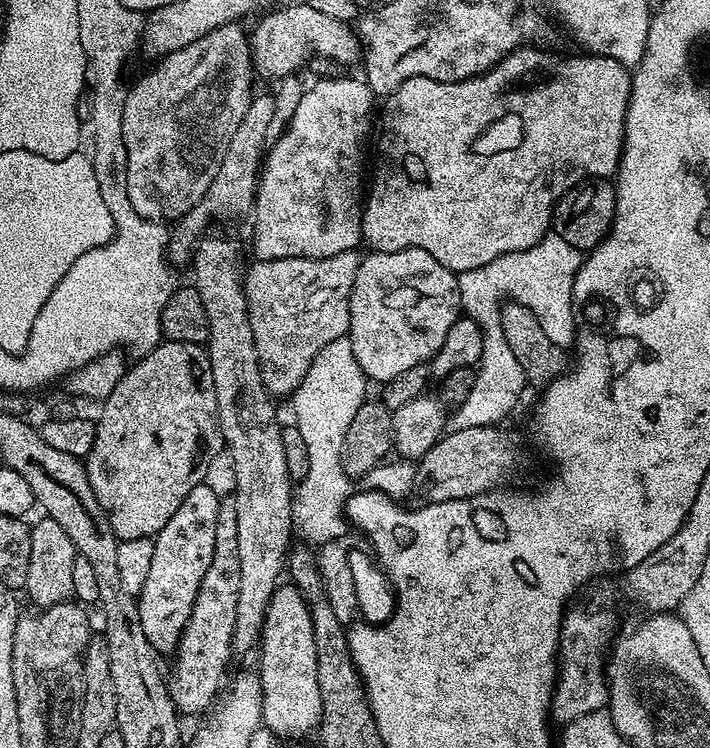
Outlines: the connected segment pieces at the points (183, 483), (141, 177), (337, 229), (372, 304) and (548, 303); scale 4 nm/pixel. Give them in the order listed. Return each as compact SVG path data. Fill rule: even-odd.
M164 340L157 344L154 351L143 353L137 360L140 361L133 368L131 365L125 371L124 376L118 382L118 386L114 386L112 393L102 401L101 408L104 409L100 412L100 420L95 421L96 437L94 438L94 446L86 458L90 490L94 490L94 498L98 498L102 510L108 515L110 526L119 541L129 540L130 538L156 537L164 529L166 522L170 522L170 518L174 518L174 510L178 510L178 506L182 506L186 494L190 494L190 490L194 490L194 486L205 483L207 476L204 475L211 470L212 459L219 452L221 455L222 452L220 422L216 411L216 395L214 394L214 382L212 381L212 371L210 370L207 351L198 344Z
M240 22L233 24L223 24L216 30L210 30L210 34L198 38L198 42L190 42L182 50L172 52L168 56L159 57L156 68L152 68L136 85L127 89L124 97L124 109L122 110L122 142L126 146L126 194L130 198L130 206L142 218L147 220L159 220L161 222L179 221L180 217L185 216L193 206L203 200L214 178L218 178L218 166L222 166L222 158L226 158L226 150L230 150L230 140L238 131L238 126L242 126L242 118L246 118L246 110L250 106L254 97L252 90L252 78L254 79L254 67L252 59L252 45L249 33L245 30L245 25Z
M345 74L332 79L317 79L305 91L302 102L298 102L298 110L294 110L294 116L288 128L278 138L266 154L260 182L256 185L256 202L254 205L254 217L256 216L256 233L252 236L252 244L256 247L255 255L261 260L281 260L282 258L330 258L334 254L351 252L359 249L362 244L362 233L360 231L360 220L364 217L362 207L362 188L360 183L364 180L364 147L368 144L368 135L374 132L374 112L372 116L372 100L374 93L363 79L351 80L351 75Z
M407 248L397 252L369 251L361 259L350 294L350 322L348 340L352 343L354 358L362 366L369 381L387 382L398 378L403 371L419 364L427 365L446 342L450 326L461 315L460 291L456 285L457 273L438 262L426 250Z
M549 233L524 251L502 256L498 264L504 268L510 284L509 297L540 318L540 330L559 348L568 348L575 341L575 308L573 282L583 263L583 255L556 233Z

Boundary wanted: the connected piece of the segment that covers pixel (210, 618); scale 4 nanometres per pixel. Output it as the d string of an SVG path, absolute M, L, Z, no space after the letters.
M220 515L214 546L216 549L214 558L210 562L210 570L206 570L206 578L202 578L198 598L194 602L190 618L174 649L176 677L173 680L171 677L167 681L168 693L181 713L204 711L207 713L213 707L221 691L220 679L228 668L228 658L232 658L234 654L232 635L234 618L238 610L238 585L242 579L235 515Z

